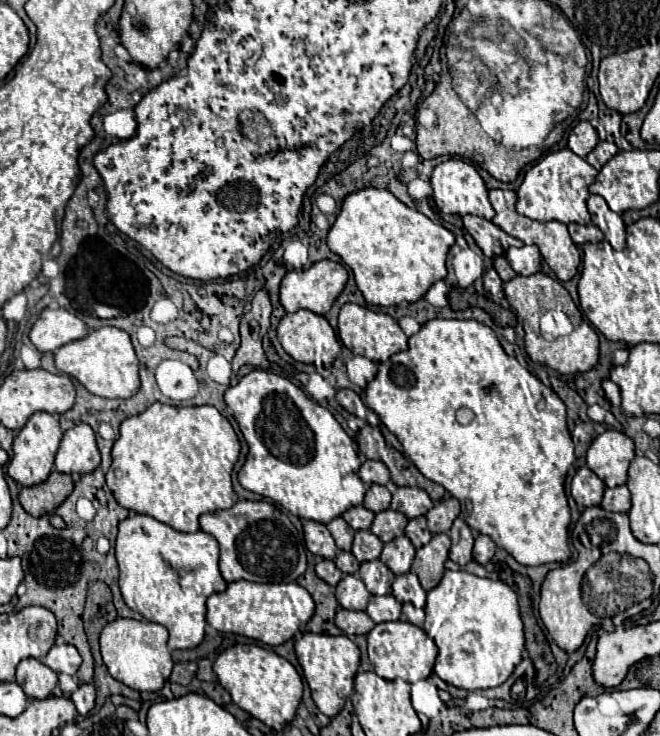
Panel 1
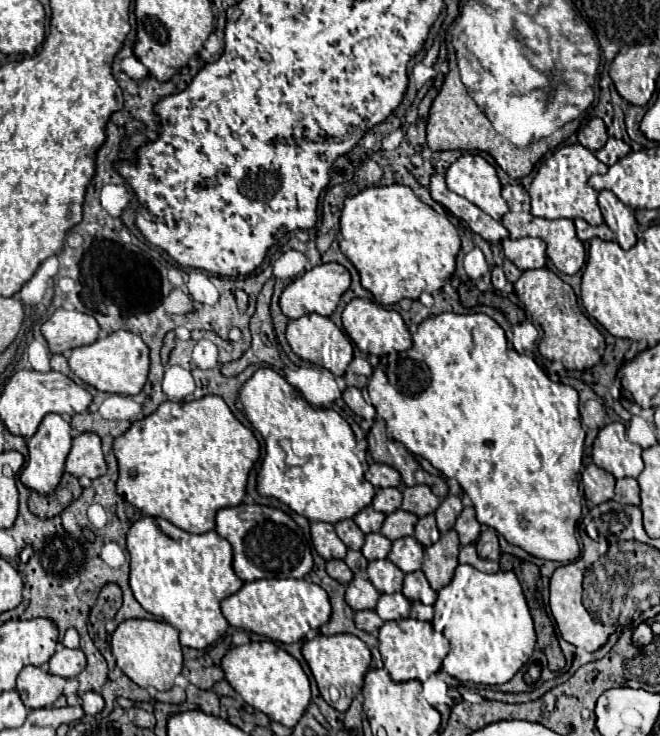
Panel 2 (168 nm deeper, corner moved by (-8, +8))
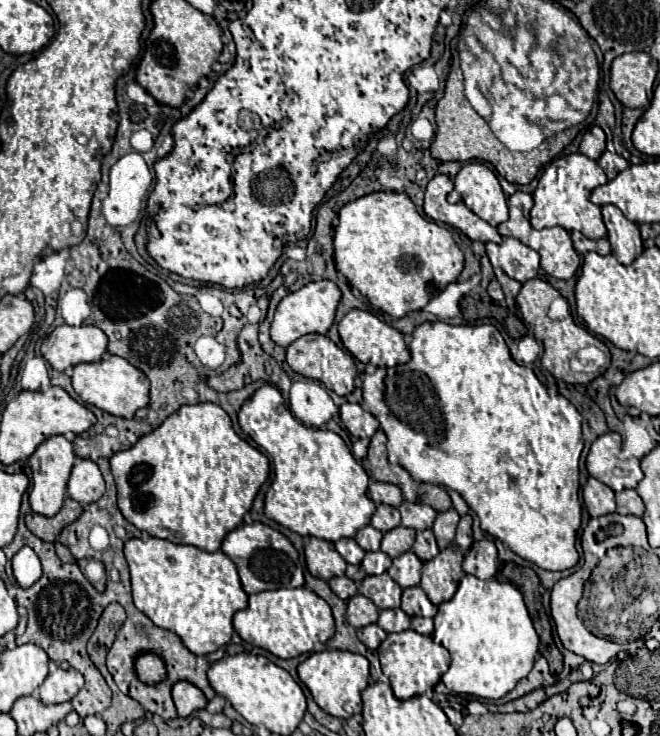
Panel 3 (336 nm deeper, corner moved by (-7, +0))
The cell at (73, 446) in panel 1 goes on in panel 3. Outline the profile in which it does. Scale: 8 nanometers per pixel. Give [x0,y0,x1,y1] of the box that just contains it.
[68,458,104,504]

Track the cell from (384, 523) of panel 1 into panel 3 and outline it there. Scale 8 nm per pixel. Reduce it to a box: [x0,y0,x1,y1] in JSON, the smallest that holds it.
[380,526,416,558]

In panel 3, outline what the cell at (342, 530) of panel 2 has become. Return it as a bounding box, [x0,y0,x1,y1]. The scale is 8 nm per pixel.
[336,538,364,564]

